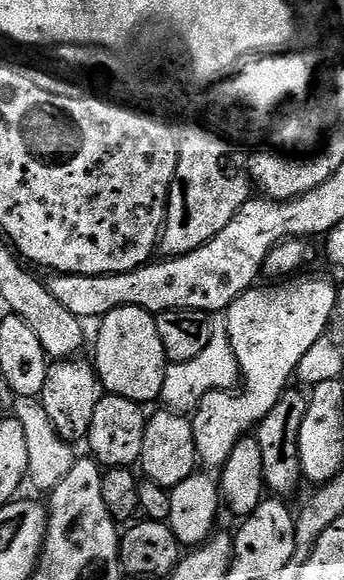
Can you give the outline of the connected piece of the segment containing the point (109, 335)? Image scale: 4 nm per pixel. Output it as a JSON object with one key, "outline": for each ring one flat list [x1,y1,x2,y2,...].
{"outline":[[135,306,116,308,100,317,99,324,95,367,100,387,140,406,147,405,148,400,156,401,163,390,167,361,154,313]]}

